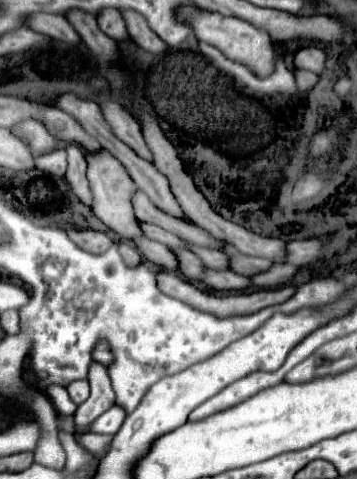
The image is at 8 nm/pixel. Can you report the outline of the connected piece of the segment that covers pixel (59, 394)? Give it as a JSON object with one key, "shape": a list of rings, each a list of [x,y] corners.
{"shape":[[[50,385],[48,391],[46,391],[46,395],[48,395],[50,401],[56,405],[56,409],[62,411],[64,415],[70,415],[70,413],[76,411],[76,405],[70,401],[68,391],[66,391],[64,387],[60,387],[60,385]]]}

